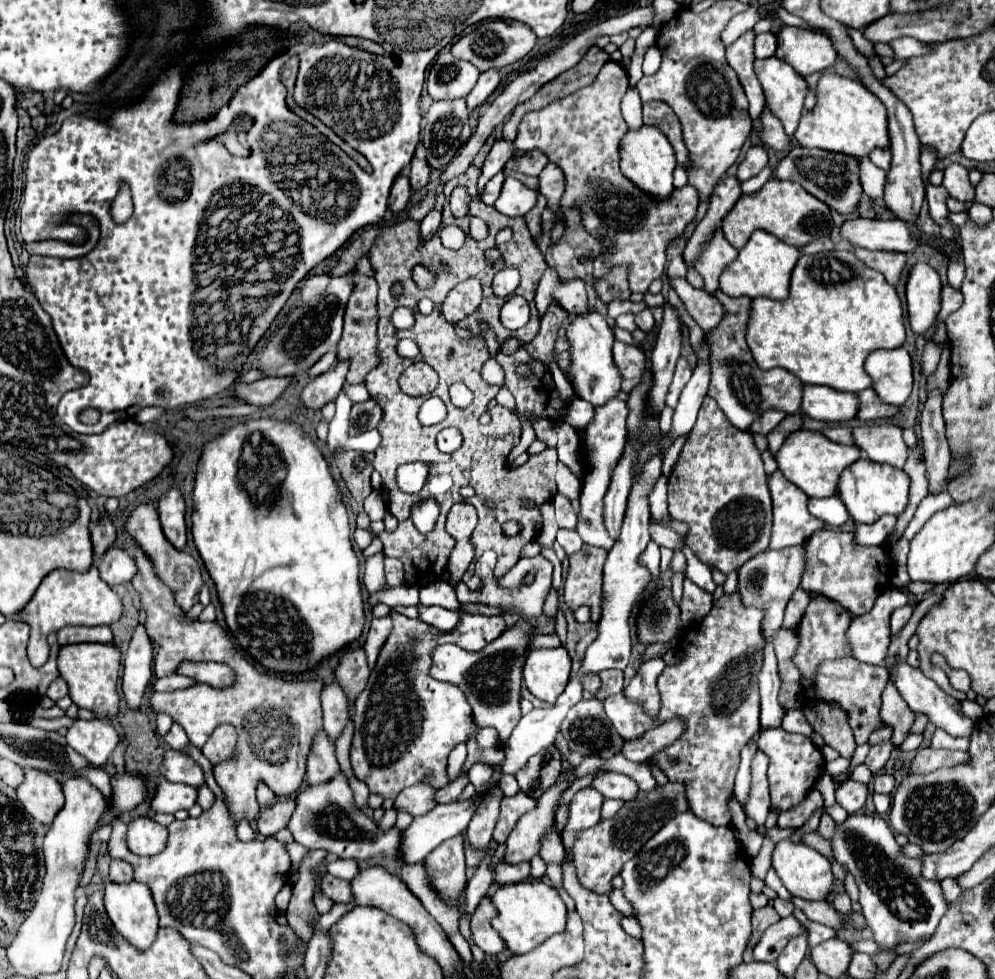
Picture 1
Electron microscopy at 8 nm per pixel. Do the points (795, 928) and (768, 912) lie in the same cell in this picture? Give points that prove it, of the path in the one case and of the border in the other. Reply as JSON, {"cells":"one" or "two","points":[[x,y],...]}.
{"cells":"two","points":[[754,961],[753,950],[758,945],[760,938],[762,938],[762,934],[765,934],[765,931],[770,926],[779,922],[781,917]]}

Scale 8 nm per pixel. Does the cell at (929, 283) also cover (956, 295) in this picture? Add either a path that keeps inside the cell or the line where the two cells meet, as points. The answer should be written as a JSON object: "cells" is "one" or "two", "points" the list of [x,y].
{"cells":"two","points":[[936,324],[936,318],[938,317],[938,314],[941,310],[941,293],[943,290],[943,285]]}

